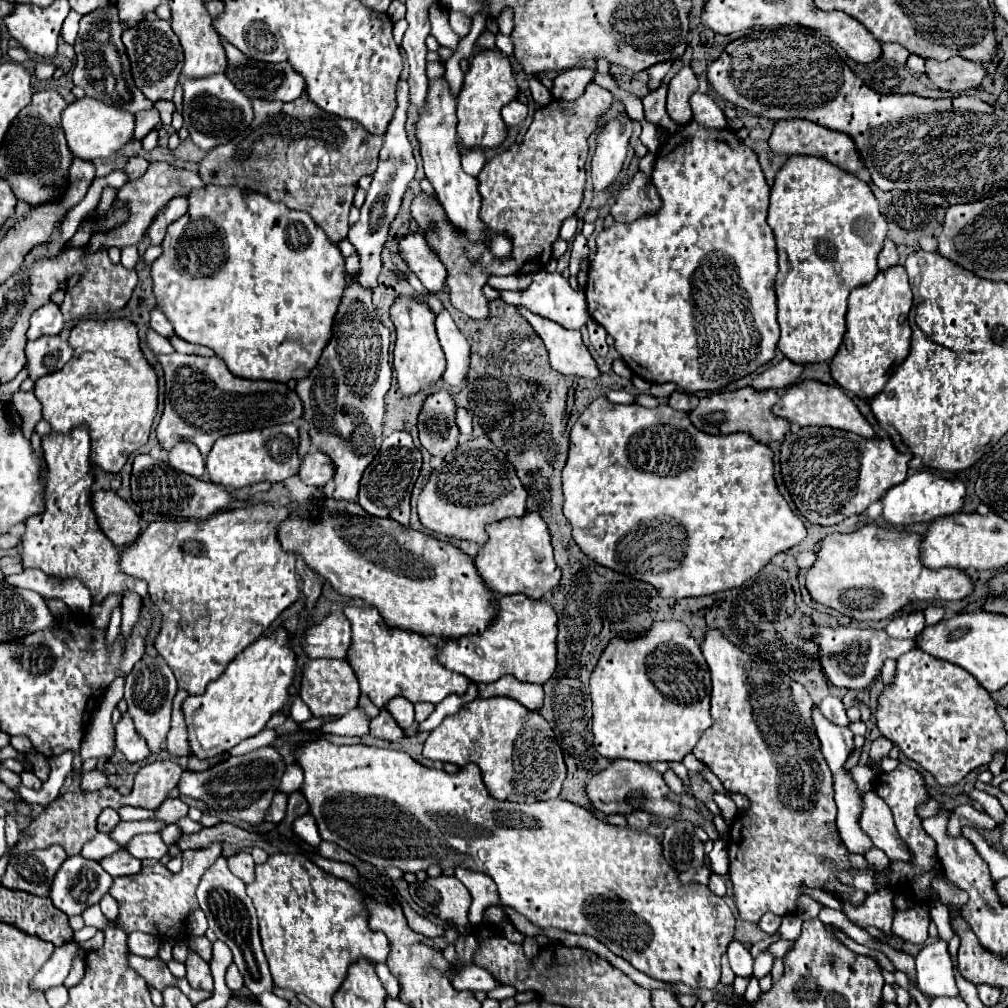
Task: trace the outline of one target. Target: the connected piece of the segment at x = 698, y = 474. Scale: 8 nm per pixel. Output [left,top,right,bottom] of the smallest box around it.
[562,398,806,598]

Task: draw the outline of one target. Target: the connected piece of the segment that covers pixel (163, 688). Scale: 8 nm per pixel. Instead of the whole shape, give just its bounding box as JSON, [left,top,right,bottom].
[124,656,178,752]

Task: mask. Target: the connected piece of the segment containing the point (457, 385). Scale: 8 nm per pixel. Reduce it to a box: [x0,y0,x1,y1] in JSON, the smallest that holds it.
[436,310,470,394]

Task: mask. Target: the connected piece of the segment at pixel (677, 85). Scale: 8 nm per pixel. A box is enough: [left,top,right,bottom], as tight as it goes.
[668,66,698,124]

